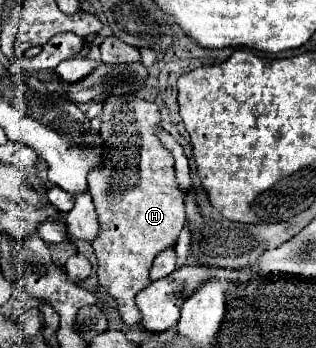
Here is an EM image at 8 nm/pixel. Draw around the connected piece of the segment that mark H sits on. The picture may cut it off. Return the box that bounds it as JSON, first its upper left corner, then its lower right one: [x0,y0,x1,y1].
[88,94,184,326]

